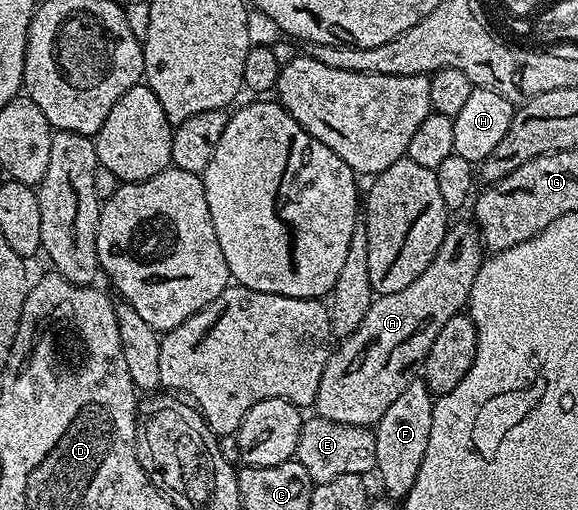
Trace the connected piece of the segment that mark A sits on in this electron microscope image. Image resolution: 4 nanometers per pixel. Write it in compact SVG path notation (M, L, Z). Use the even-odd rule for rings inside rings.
M470 219L455 225L453 222L446 230L444 243L440 243L440 251L432 255L432 263L404 291L375 296L368 315L360 319L360 327L341 338L342 346L331 352L313 404L317 416L332 419L332 423L377 426L384 411L408 387L413 374L410 372L421 366L444 323L467 308L472 283L476 283L483 260L478 226Z

